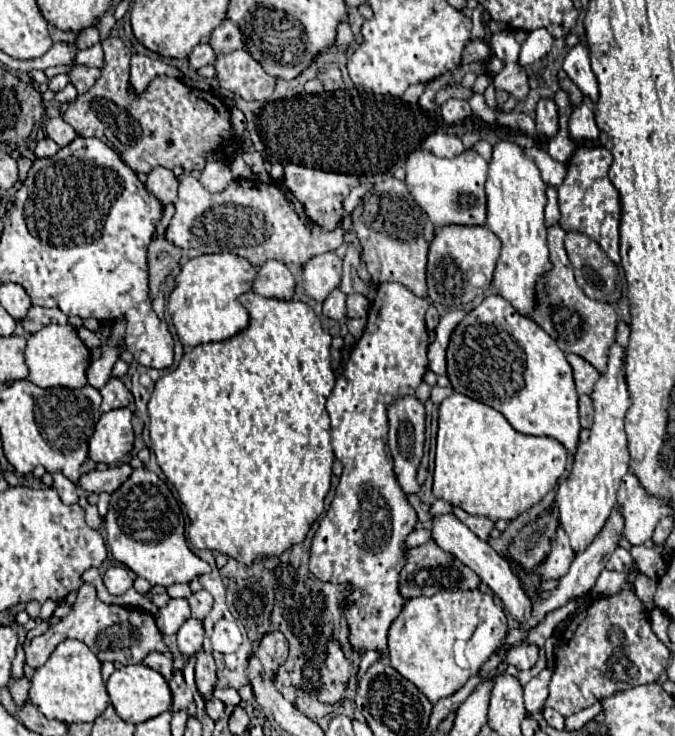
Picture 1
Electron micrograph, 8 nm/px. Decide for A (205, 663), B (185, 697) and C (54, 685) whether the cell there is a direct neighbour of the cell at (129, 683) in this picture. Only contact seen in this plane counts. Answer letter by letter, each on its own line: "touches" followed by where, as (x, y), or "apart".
A: apart
B: touches (171, 695)
C: touches (107, 693)

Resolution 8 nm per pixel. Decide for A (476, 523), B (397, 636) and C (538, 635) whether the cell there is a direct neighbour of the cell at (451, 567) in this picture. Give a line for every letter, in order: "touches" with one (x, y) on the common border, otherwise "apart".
A: apart
B: touches (441, 591)
C: apart

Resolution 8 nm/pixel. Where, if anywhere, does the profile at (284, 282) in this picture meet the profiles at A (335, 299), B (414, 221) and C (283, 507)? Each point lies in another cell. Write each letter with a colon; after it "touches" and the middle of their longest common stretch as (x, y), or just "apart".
A: apart
B: apart
C: touches (271, 297)

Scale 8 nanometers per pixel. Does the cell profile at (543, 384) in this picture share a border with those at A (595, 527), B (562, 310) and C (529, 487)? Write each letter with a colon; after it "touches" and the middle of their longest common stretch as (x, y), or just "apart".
A: touches (575, 449)
B: touches (547, 333)
C: touches (510, 423)

